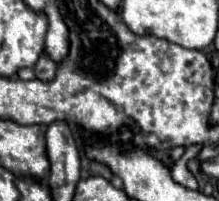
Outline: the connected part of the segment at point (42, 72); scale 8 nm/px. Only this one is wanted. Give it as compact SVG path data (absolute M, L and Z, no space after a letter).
M42 53L40 59L38 59L38 63L34 65L34 73L36 73L36 77L40 81L52 81L54 75L56 75L56 67L58 65L46 53Z

